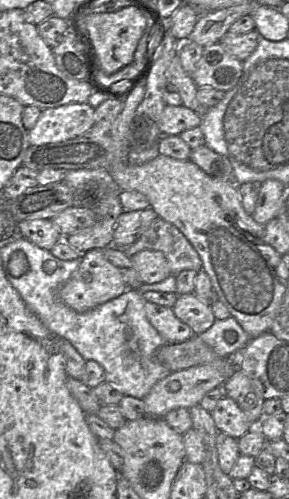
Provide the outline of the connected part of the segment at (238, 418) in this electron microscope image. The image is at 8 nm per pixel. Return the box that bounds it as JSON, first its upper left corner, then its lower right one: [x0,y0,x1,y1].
[211,396,257,439]

